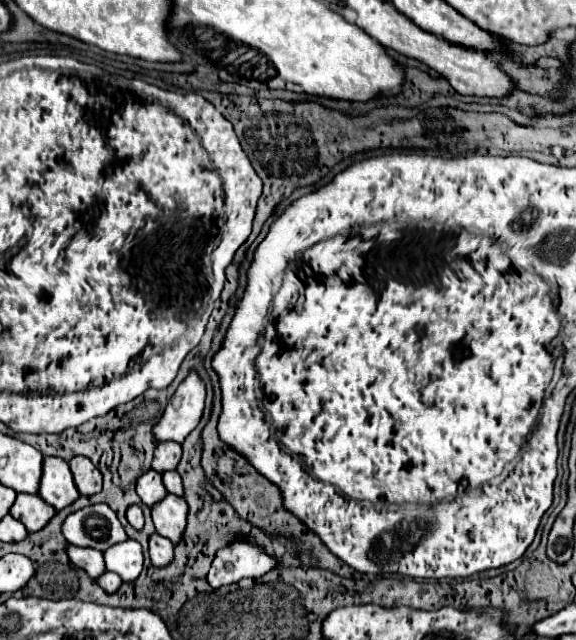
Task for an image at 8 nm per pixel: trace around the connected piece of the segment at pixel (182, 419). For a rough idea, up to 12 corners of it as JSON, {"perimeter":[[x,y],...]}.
{"perimeter":[[191,369],[153,427],[157,441],[183,439],[199,425],[205,383]]}

